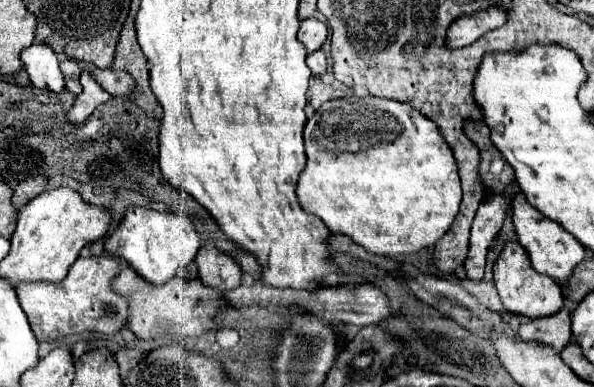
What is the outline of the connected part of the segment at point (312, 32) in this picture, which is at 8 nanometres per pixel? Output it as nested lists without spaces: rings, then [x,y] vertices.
[[[307,18],[301,22],[297,38],[305,44],[307,52],[319,50],[323,46],[323,42],[327,40],[327,26],[317,18]]]

